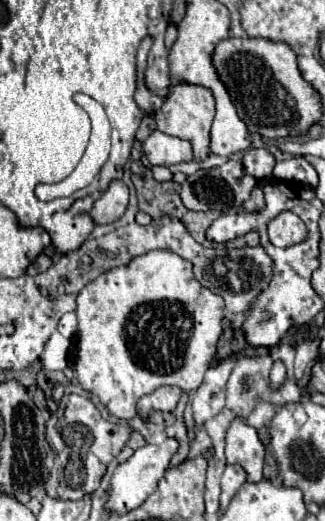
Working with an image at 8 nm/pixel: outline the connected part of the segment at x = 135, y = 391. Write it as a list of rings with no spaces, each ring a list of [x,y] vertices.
[[[156,249],[138,255],[128,265],[104,271],[94,281],[84,285],[84,289],[80,291],[76,309],[78,315],[78,359],[74,367],[76,379],[86,391],[96,393],[100,401],[108,407],[108,411],[118,419],[130,419],[132,415],[136,415],[136,401],[162,385],[176,385],[182,391],[198,389],[192,399],[192,407],[194,407],[194,421],[202,425],[222,411],[226,381],[236,363],[234,355],[228,355],[220,359],[214,367],[210,367],[216,361],[216,345],[222,335],[224,313],[226,313],[224,299],[196,281],[192,263],[188,259],[182,259],[170,249]]]

